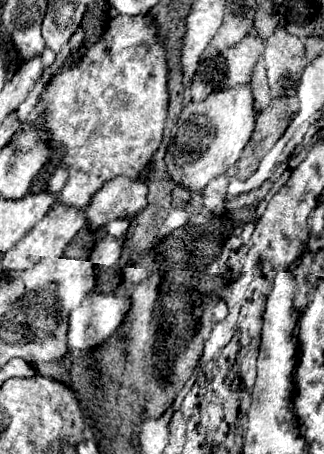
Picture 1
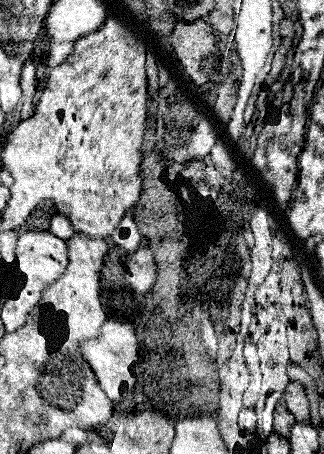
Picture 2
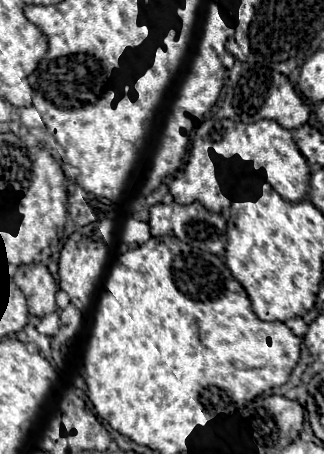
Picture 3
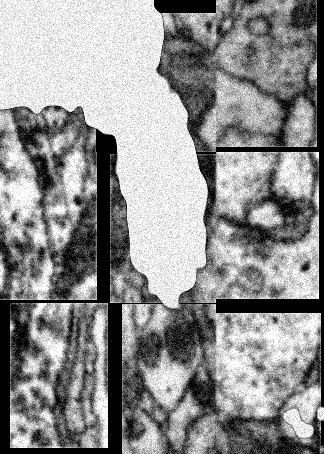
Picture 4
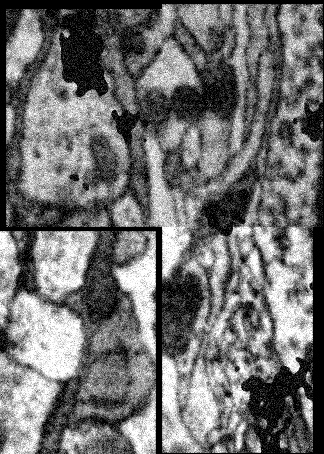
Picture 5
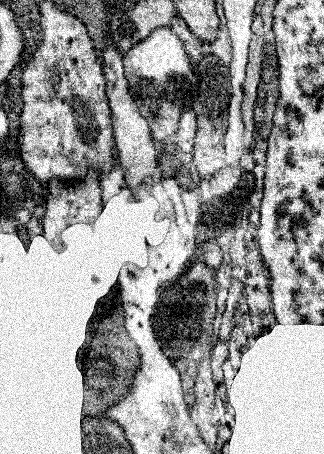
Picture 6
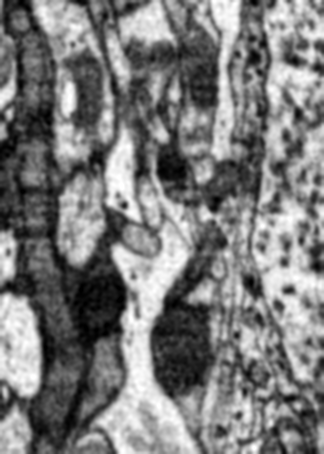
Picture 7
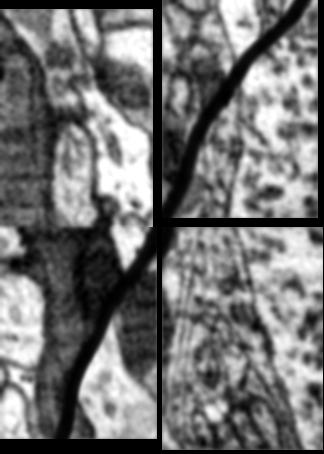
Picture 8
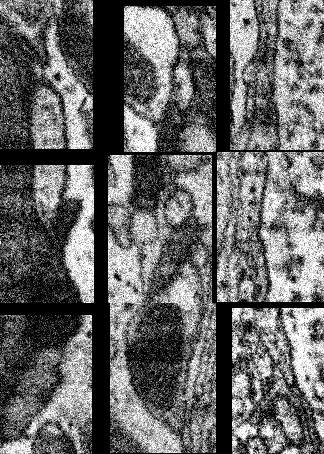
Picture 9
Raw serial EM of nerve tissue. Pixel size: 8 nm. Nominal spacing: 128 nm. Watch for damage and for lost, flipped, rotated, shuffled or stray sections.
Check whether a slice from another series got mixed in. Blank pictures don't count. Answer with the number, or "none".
3

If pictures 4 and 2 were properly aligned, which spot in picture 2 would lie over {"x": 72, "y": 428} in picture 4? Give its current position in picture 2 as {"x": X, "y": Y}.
{"x": 281, "y": 29}

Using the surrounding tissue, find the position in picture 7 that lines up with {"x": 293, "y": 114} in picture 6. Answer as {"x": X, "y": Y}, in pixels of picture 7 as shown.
{"x": 287, "y": 98}

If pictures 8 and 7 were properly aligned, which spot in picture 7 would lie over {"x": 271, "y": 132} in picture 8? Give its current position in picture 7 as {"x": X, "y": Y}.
{"x": 292, "y": 130}

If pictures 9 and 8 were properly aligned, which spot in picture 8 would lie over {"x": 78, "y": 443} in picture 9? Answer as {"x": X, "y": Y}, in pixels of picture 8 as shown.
{"x": 82, "y": 415}

